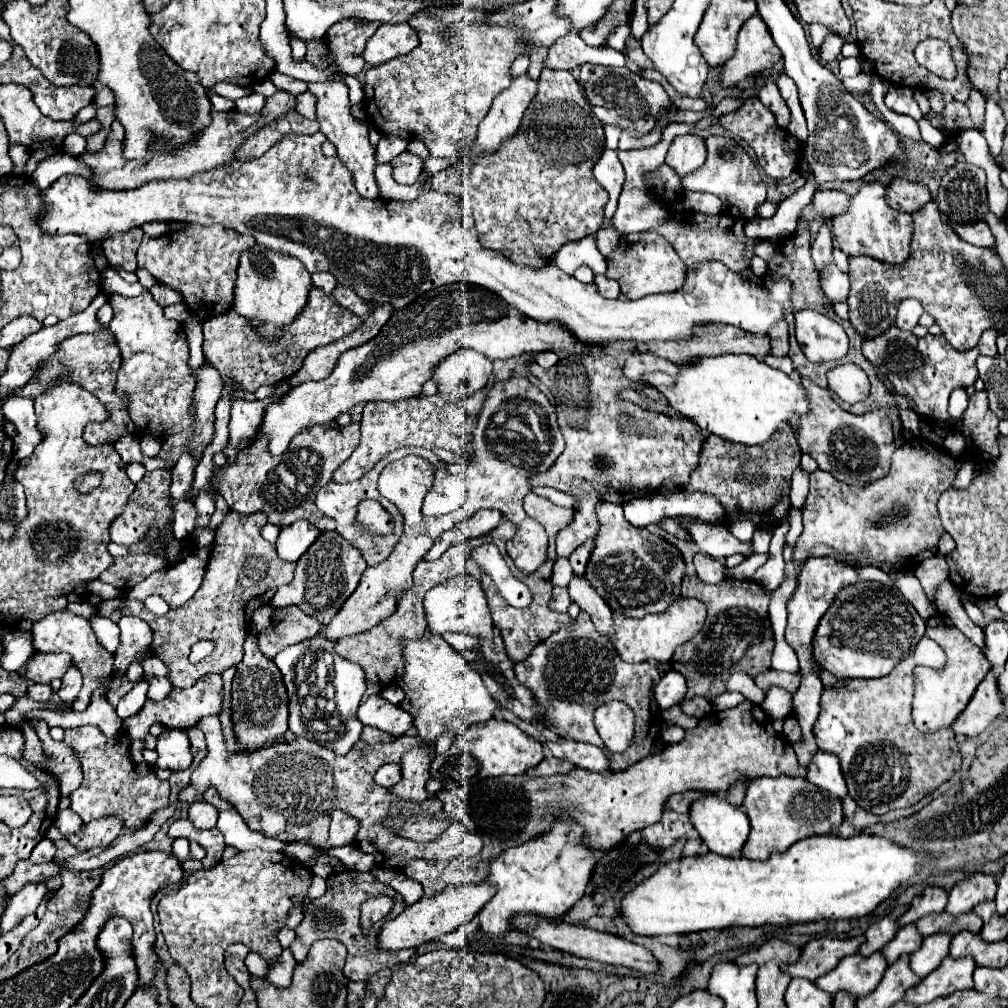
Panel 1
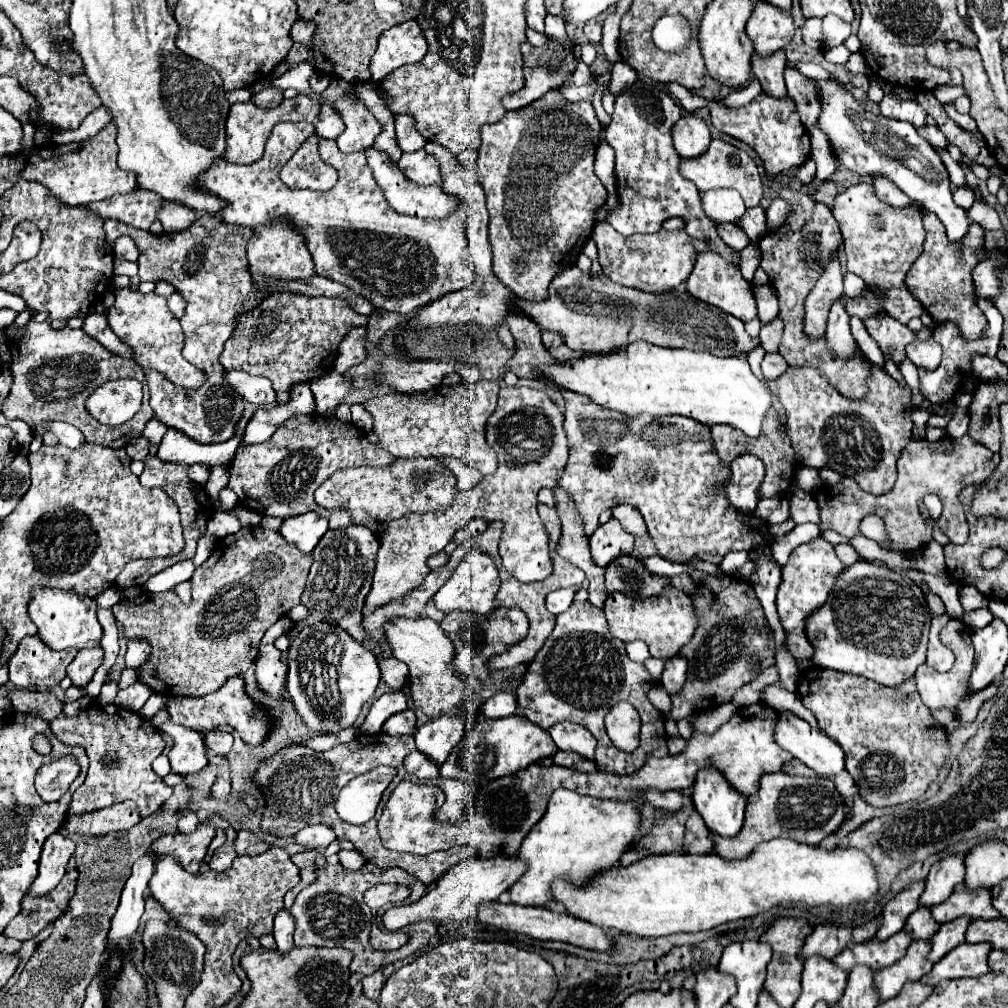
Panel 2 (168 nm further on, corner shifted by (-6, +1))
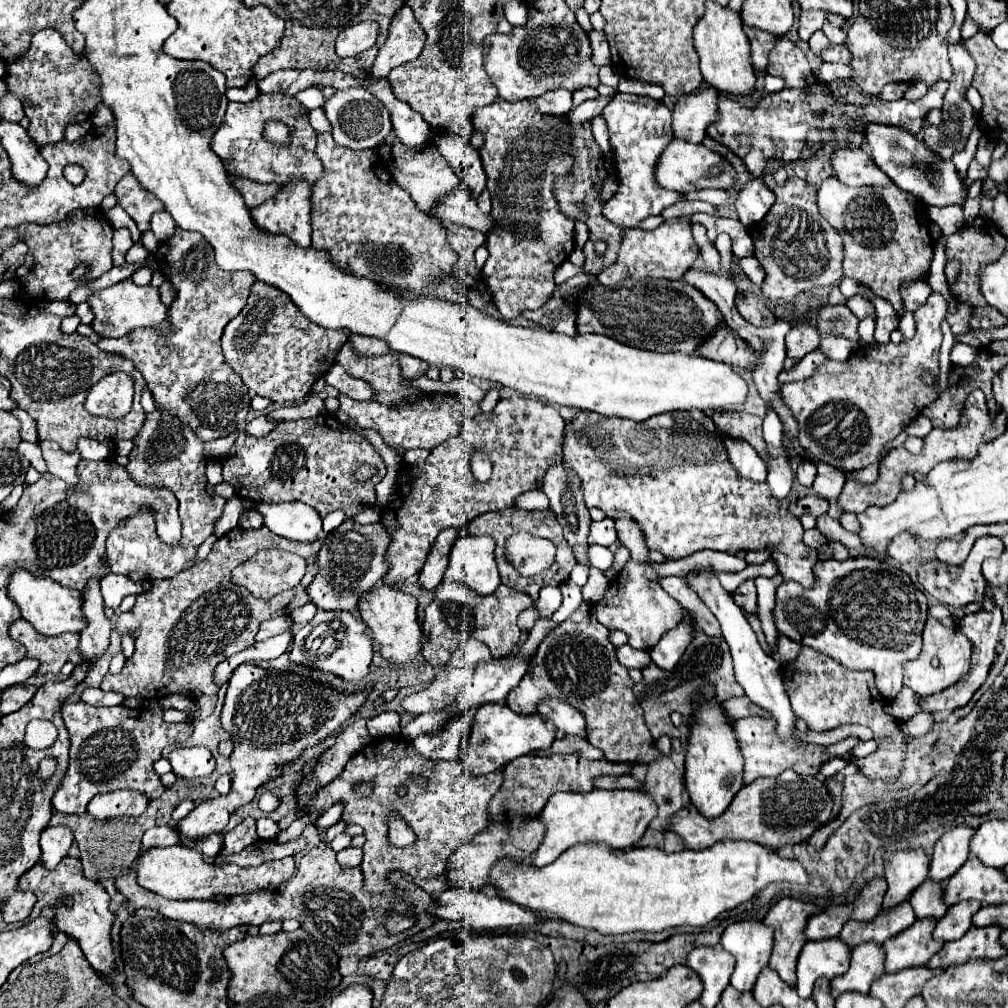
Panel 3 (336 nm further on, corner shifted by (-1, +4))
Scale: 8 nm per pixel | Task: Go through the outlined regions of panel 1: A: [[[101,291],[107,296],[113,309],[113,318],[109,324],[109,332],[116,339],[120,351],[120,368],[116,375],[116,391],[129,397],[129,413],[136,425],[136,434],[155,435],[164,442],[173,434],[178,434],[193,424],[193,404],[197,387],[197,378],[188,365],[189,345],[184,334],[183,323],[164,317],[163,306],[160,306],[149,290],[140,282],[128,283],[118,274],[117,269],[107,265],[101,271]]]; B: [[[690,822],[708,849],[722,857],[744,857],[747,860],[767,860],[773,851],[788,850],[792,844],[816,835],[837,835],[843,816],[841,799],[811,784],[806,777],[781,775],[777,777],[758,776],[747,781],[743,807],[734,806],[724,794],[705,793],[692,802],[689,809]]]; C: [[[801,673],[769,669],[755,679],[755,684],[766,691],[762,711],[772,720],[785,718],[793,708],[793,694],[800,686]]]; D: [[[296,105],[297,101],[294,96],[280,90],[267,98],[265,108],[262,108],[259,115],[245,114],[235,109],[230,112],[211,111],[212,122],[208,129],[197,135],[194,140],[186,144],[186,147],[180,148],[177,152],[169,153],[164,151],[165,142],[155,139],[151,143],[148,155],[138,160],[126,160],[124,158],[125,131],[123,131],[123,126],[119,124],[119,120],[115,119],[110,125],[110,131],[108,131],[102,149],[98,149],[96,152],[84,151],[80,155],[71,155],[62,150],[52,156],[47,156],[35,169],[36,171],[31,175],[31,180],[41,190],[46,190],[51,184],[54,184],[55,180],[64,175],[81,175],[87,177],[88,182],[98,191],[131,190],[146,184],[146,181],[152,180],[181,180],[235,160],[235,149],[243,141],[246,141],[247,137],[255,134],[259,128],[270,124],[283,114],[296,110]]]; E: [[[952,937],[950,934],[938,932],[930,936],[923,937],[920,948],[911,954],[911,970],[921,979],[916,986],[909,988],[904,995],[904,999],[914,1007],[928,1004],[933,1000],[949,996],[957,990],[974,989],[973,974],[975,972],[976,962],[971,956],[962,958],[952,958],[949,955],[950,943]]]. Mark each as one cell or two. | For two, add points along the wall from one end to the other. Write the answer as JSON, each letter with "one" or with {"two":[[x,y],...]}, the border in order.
{"A":{"two":[[148,291],[142,291],[133,297],[127,297],[116,292],[112,292],[107,296]]},"B":{"two":[[743,807],[749,823],[749,831],[747,838],[741,845],[741,856]]},"C":{"two":[[767,691],[772,685],[776,685],[786,688],[792,694]]},"D":{"two":[[75,155],[89,169],[90,172],[87,177]]},"E":{"two":[[949,955],[936,968],[920,978]]}}

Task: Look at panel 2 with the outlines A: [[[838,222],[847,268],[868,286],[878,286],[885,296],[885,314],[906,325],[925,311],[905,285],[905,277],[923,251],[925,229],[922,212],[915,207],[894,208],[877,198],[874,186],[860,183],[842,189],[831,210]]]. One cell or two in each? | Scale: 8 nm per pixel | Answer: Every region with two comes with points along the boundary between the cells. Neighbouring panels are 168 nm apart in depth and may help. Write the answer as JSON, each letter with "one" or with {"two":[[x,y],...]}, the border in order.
{"A":"one"}

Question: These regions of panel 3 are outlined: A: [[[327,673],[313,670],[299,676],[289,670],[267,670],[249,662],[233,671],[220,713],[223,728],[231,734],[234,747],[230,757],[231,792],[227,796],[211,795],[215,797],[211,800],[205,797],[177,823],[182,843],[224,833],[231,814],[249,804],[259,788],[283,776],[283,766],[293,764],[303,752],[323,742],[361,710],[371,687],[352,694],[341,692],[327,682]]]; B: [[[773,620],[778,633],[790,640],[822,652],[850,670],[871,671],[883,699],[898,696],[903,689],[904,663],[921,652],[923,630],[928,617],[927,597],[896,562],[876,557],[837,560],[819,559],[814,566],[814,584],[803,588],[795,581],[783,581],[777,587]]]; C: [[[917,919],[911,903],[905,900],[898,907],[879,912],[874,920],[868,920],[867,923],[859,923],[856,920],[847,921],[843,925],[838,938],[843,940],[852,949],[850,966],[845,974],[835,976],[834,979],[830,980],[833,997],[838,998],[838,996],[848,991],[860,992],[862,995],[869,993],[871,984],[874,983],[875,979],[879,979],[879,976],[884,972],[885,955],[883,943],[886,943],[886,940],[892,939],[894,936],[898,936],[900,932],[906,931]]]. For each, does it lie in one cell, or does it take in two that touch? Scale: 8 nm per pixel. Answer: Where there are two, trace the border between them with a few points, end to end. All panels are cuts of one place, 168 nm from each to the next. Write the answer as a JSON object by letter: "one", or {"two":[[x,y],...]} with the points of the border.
{"A":"one","B":"one","C":{"two":[[882,944],[871,941],[863,942],[852,949]]}}

